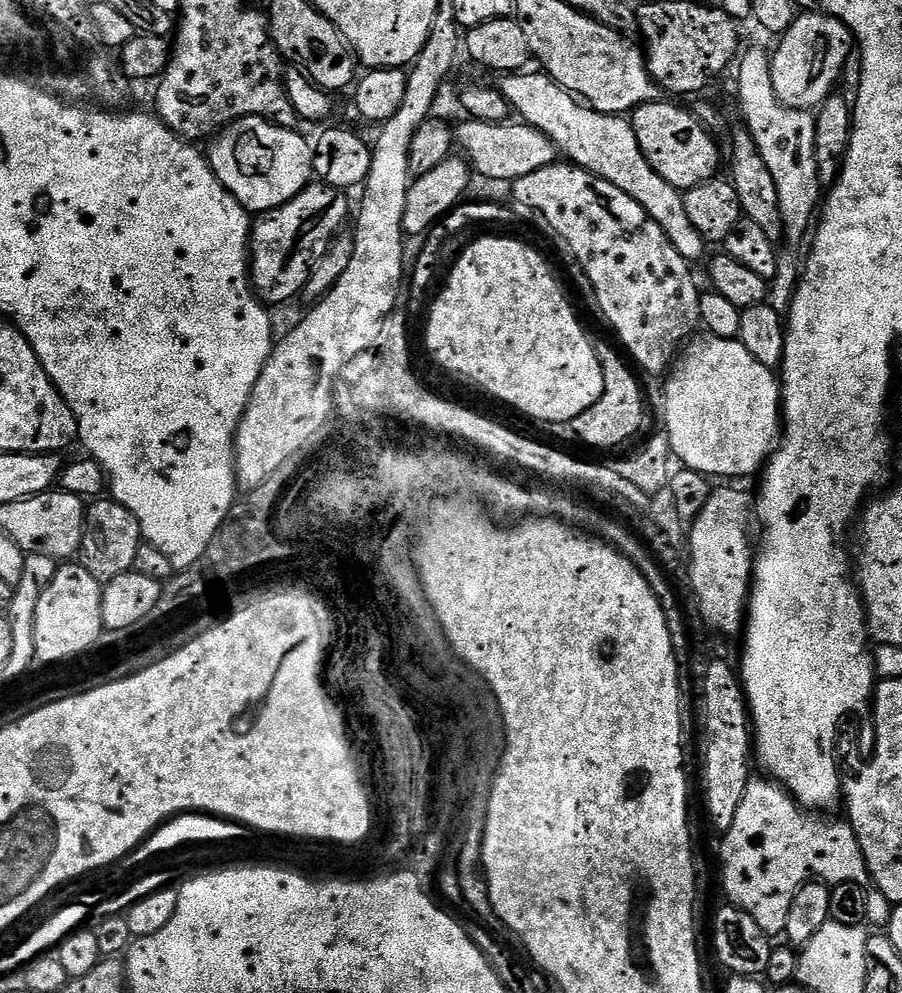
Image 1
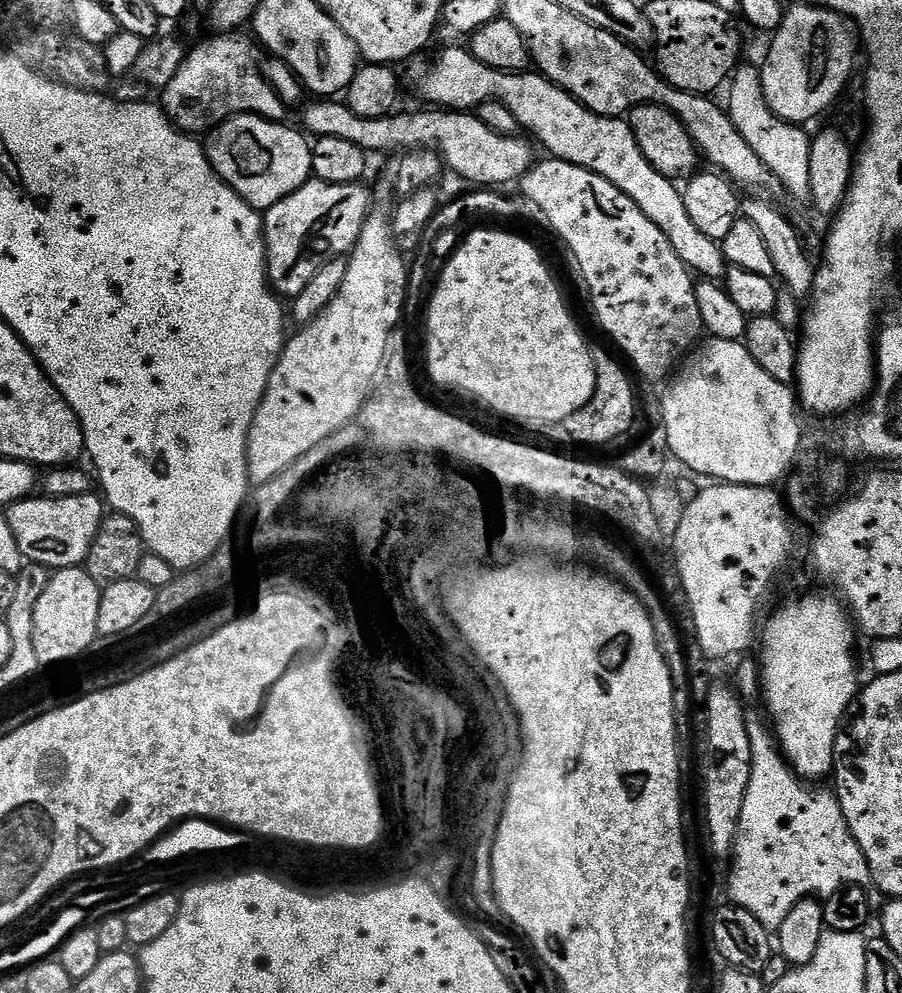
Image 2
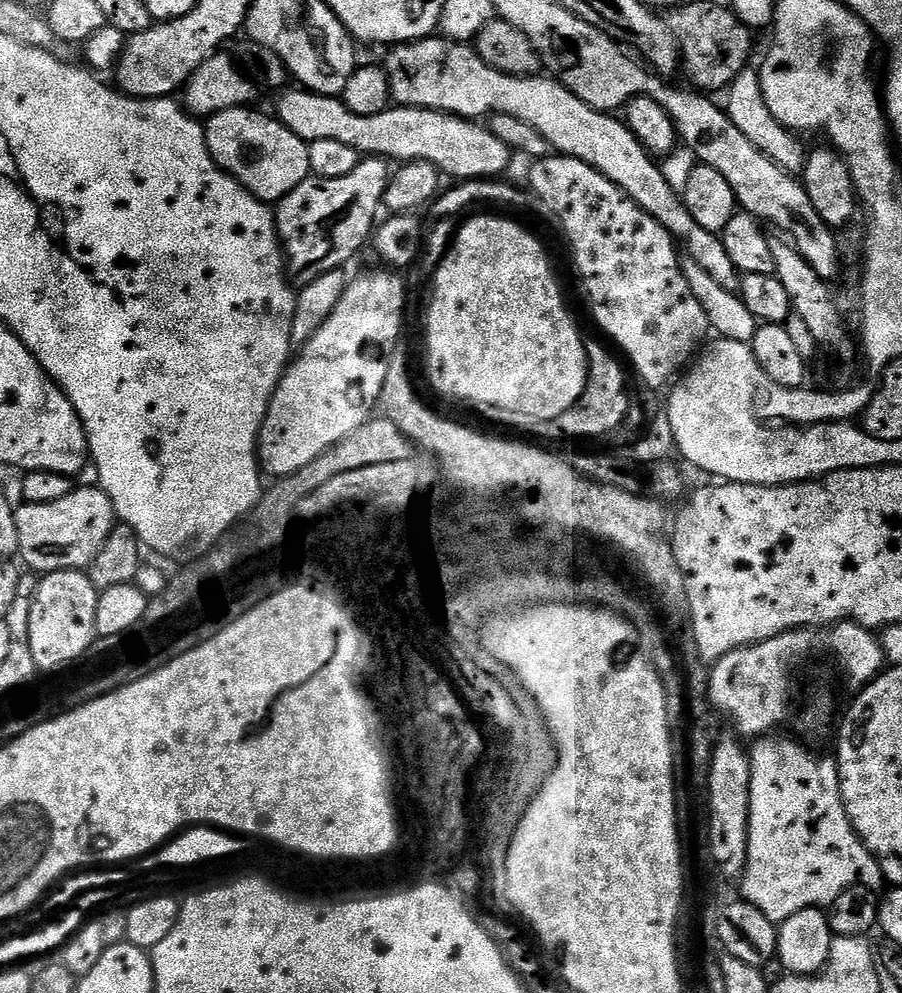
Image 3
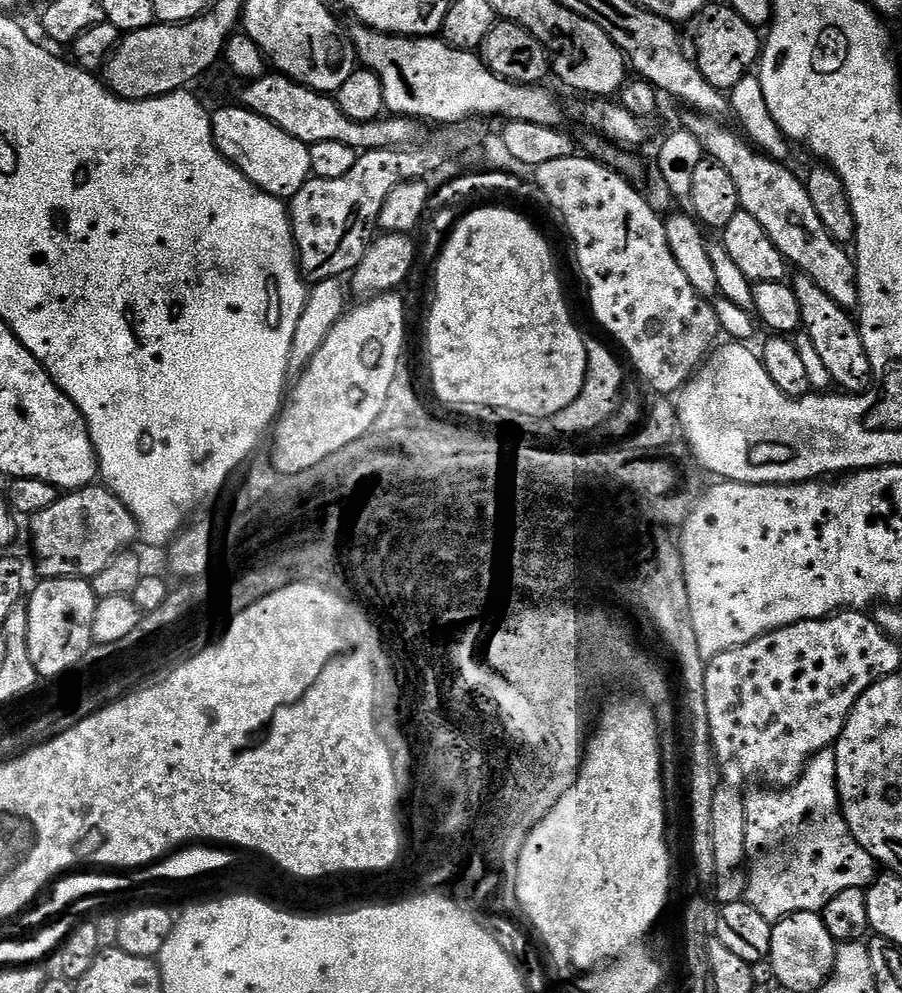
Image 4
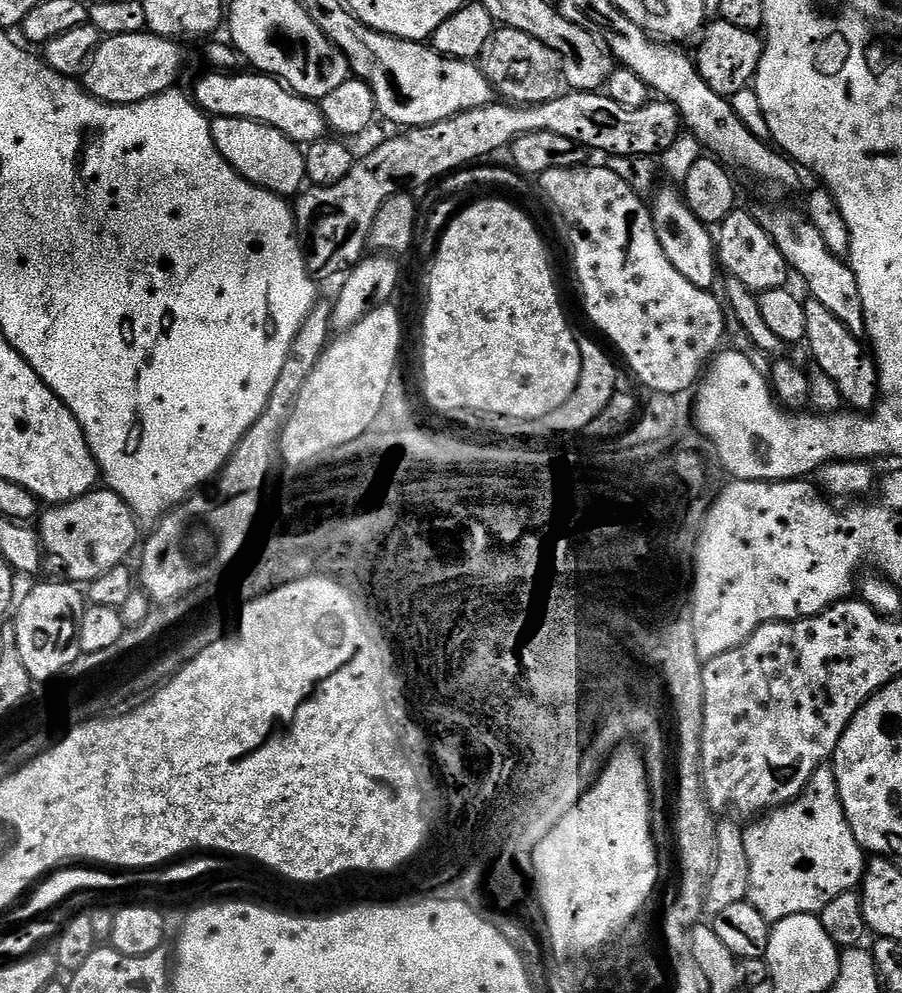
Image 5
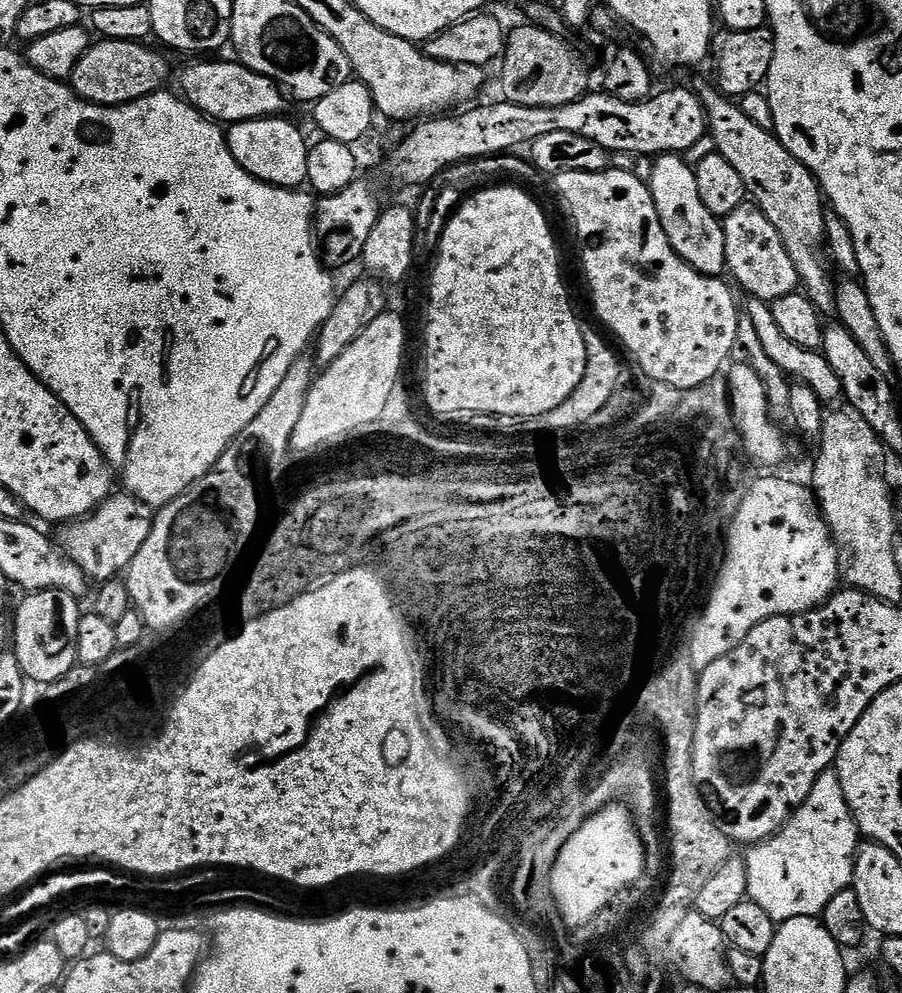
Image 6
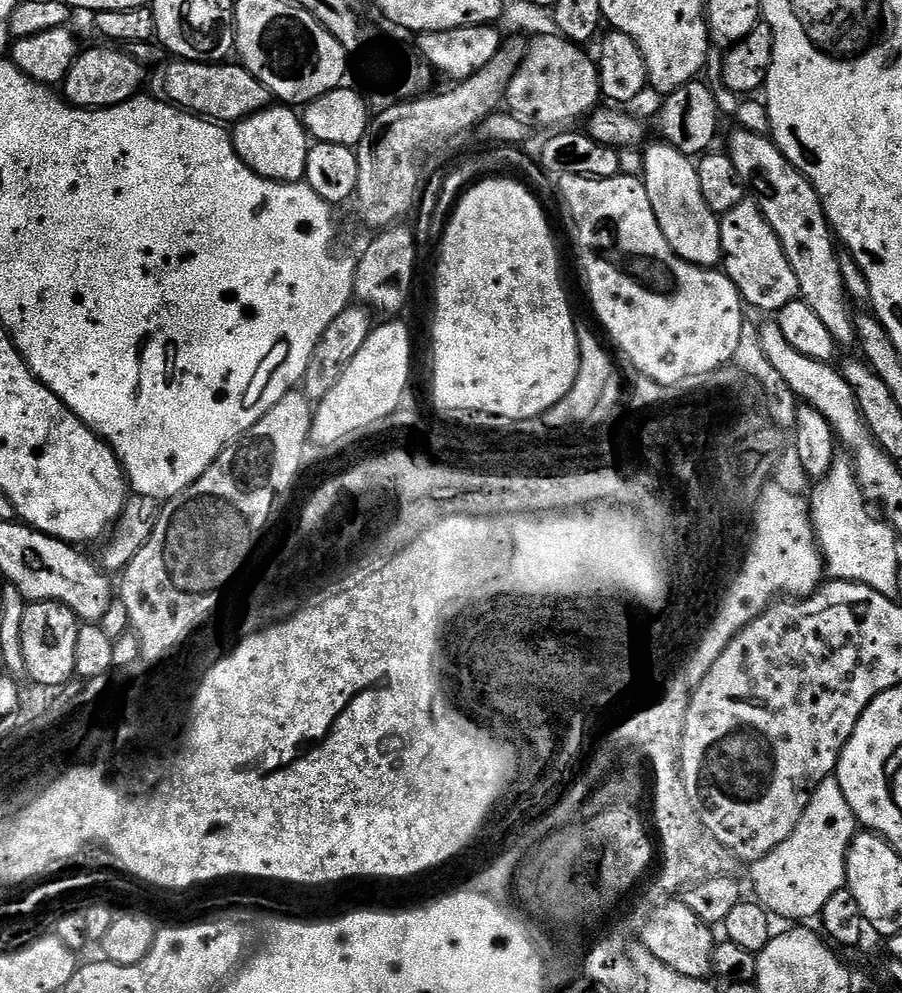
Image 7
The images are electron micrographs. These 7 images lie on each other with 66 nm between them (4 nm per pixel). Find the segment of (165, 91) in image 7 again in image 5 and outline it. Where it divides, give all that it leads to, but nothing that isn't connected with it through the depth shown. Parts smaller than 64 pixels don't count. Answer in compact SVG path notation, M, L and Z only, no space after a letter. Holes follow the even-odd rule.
M255 70L244 71L209 71L209 76L202 77L196 84L195 103L199 104L209 117L229 116L253 120L286 134L295 144L301 146L325 139L329 126L324 121L324 115L317 101L298 95L275 76L266 76Z

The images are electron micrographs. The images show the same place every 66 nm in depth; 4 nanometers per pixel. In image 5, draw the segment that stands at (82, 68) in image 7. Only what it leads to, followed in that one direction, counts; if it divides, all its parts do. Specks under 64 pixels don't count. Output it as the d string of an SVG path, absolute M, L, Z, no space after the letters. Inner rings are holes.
M151 30L101 39L83 73L82 83L108 104L137 104L151 96L173 91L184 72L184 48L179 39L157 36Z

